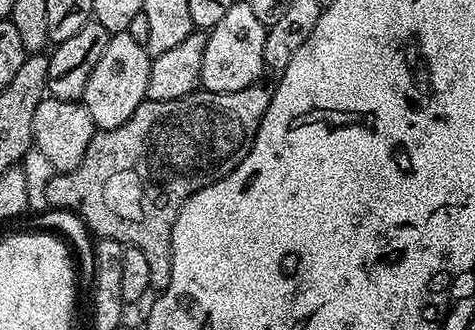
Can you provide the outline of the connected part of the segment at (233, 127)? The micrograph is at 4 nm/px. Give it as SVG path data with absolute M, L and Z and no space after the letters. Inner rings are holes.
M257 81L250 84L246 89L238 89L234 93L214 93L213 91L197 89L186 97L178 97L178 101L145 99L138 105L138 109L134 109L134 113L130 113L130 121L122 121L122 125L118 125L118 129L97 130L96 134L92 136L90 145L86 145L86 157L82 157L82 161L73 171L56 173L53 176L49 184L46 185L46 201L49 208L55 209L57 207L60 211L73 211L93 231L93 236L113 239L124 244L125 247L142 249L142 254L150 265L152 287L156 289L168 287L170 285L170 273L172 272L172 234L180 206L194 193L198 193L198 189L206 189L206 185L214 185L214 181L229 175L244 160L254 137L258 133L258 125L262 125L262 117L272 100L271 90L267 86L264 88L262 84L263 82Z

